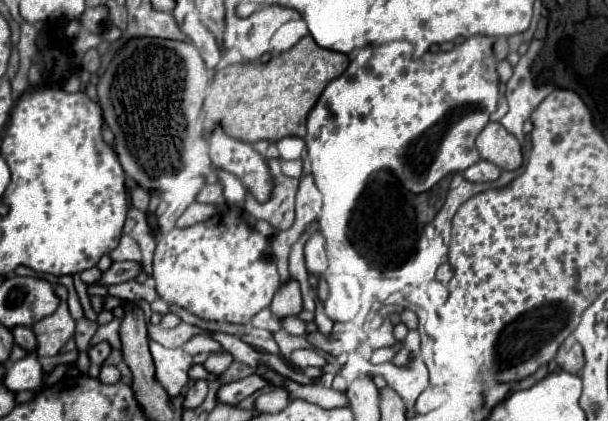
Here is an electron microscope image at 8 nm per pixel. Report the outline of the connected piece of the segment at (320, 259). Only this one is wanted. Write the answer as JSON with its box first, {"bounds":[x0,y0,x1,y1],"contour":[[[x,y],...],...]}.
{"bounds":[304,231,328,277],"contour":[[[314,231],[310,235],[310,239],[306,241],[304,257],[306,257],[308,271],[316,277],[322,277],[322,273],[328,267],[328,261],[326,261],[326,251],[324,251],[324,237],[320,231]]]}

